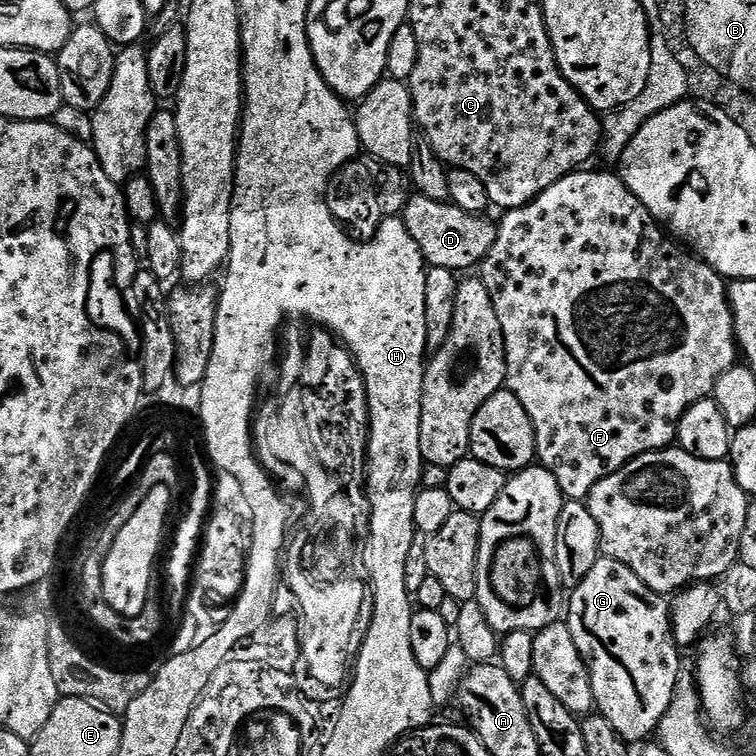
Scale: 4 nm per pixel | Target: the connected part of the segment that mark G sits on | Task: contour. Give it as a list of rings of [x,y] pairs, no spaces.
[[[600,558],[592,571],[584,579],[581,579],[576,586],[577,588],[571,589],[570,592],[570,599],[566,609],[566,623],[570,632],[574,634],[574,640],[578,642],[578,650],[582,653],[584,659],[588,661],[588,672],[592,676],[592,689],[596,695],[599,715],[608,721],[608,724],[623,740],[628,741],[629,745],[636,746],[639,740],[646,739],[652,731],[656,732],[659,729],[664,715],[670,710],[671,702],[676,692],[676,685],[682,677],[682,671],[680,671],[681,649],[676,642],[669,601],[664,601],[667,599],[661,593],[650,590],[644,585],[638,578],[638,574],[634,574],[625,564],[611,558]]]

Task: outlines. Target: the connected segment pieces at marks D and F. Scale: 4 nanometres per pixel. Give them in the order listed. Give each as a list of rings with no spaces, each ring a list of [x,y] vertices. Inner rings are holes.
[[[421,194],[408,200],[402,211],[404,225],[410,230],[414,242],[424,252],[424,259],[431,267],[449,268],[459,273],[460,268],[472,268],[479,260],[484,260],[492,252],[496,244],[498,228],[488,221],[484,214],[467,212],[447,200],[434,201]]]
[[[588,171],[571,172],[554,182],[554,186],[547,188],[525,208],[509,211],[505,215],[508,217],[504,220],[504,228],[502,224],[503,235],[505,232],[508,236],[520,237],[509,246],[508,257],[504,260],[504,273],[494,283],[494,299],[496,309],[500,312],[508,359],[507,387],[526,406],[532,424],[536,427],[539,463],[556,475],[569,501],[583,501],[598,481],[626,467],[634,458],[675,445],[676,431],[680,424],[682,428],[682,421],[689,410],[699,400],[713,395],[716,384],[737,363],[736,352],[738,356],[736,318],[725,277],[717,274],[706,260],[681,246],[665,231],[661,221],[652,216],[650,210],[628,188],[623,175]]]

